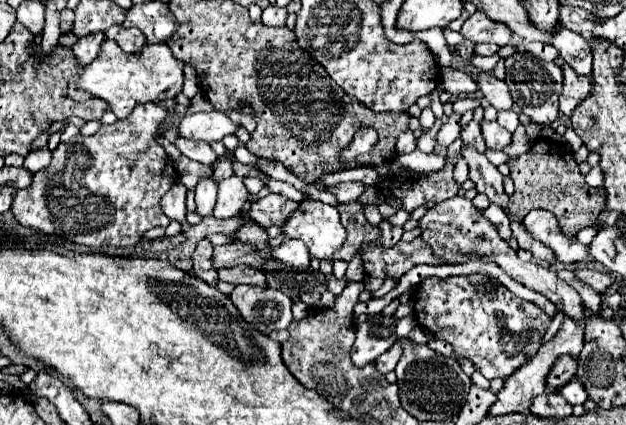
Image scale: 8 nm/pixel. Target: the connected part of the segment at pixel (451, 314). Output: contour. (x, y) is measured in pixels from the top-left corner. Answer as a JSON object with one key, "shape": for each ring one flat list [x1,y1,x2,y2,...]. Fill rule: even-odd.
{"shape":[[470,275,460,277,428,277,416,287,414,301,416,321,432,329,436,339,452,345,456,357,474,363,486,379,506,379,532,359,542,347,542,337,552,319,534,303,512,295,504,285,494,291,480,291,478,285,470,285]]}

